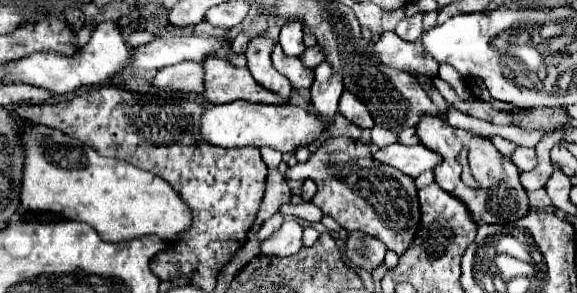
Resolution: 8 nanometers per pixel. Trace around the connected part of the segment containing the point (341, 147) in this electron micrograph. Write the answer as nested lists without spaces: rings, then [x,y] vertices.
[[[329,137],[311,155],[311,159],[307,163],[297,163],[295,167],[288,168],[285,178],[287,180],[313,179],[317,183],[317,193],[313,197],[313,203],[325,215],[333,217],[347,231],[363,231],[367,235],[375,235],[377,239],[381,239],[387,245],[387,249],[395,251],[397,255],[401,255],[409,247],[409,243],[413,241],[413,235],[417,233],[419,203],[417,203],[417,189],[415,189],[413,179],[393,167],[385,167],[385,165],[377,163],[369,153],[369,145],[365,145],[361,141],[353,141],[347,137]]]

